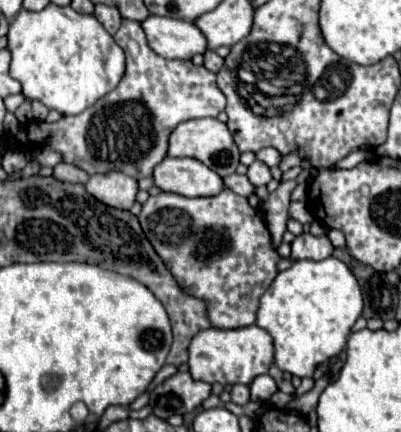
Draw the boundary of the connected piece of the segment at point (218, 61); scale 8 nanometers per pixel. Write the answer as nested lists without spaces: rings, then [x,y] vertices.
[[[208,50],[206,54],[204,54],[204,66],[210,70],[210,72],[220,72],[222,70],[222,66],[224,66],[224,58],[220,58],[214,50]]]

